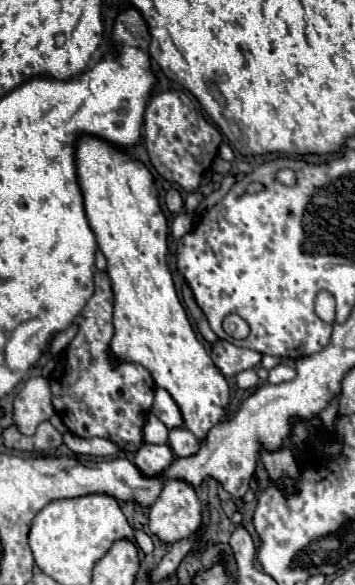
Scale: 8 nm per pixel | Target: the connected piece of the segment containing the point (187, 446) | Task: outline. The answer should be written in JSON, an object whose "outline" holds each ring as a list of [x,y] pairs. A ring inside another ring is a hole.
{"outline":[[[174,427],[170,429],[170,447],[178,457],[188,457],[198,451],[198,439],[194,437],[192,431],[186,427]]]}

